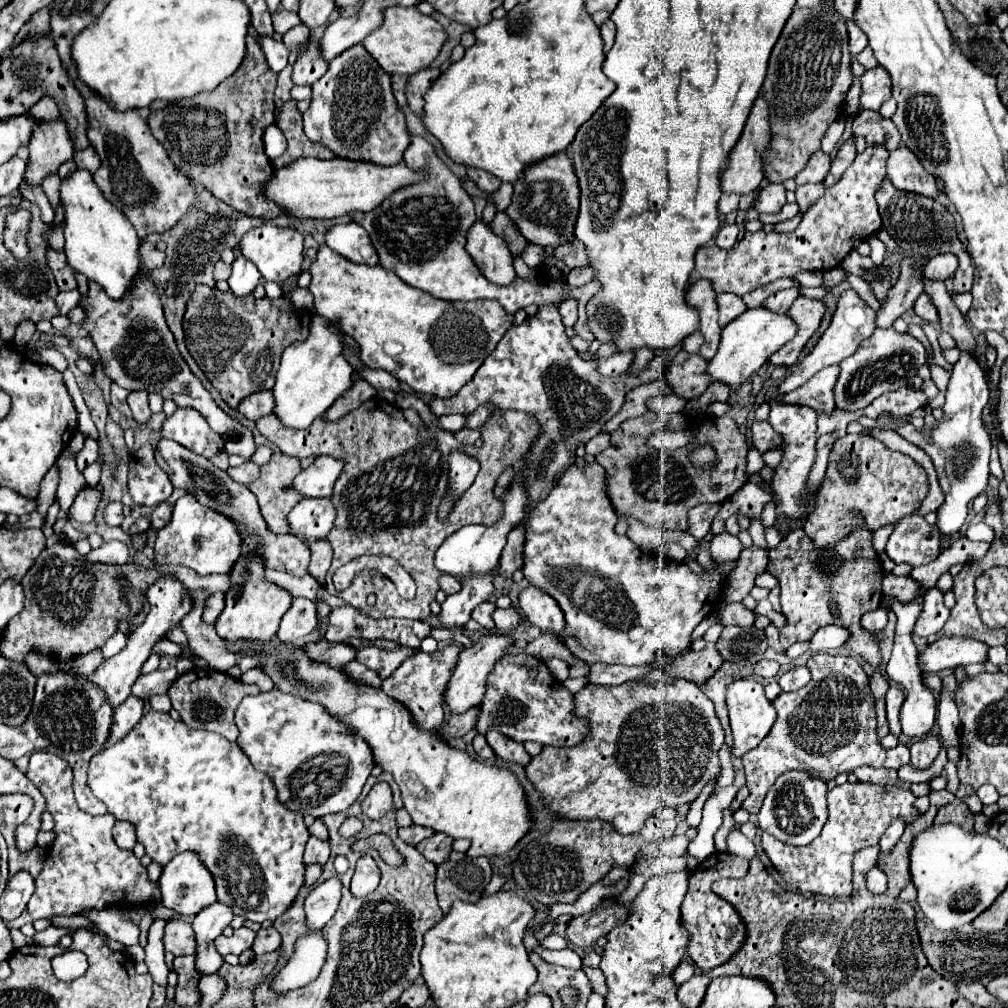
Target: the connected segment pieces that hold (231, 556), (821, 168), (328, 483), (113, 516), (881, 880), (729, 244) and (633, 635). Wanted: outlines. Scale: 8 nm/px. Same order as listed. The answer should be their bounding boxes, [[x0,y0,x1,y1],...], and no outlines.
[[155,494,241,576],[795,152,831,184],[293,456,343,498],[105,502,123,526],[867,866,887,894],[715,224,739,248],[523,462,735,666]]

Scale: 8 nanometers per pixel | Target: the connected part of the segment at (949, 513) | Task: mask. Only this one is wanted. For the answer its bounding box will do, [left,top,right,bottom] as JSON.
[879,352,991,536]

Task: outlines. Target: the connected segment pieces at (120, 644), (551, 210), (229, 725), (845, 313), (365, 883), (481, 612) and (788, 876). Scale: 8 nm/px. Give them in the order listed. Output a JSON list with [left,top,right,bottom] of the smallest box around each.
[[101,632,127,658],[507,152,579,248],[167,668,259,742],[777,290,875,394],[351,854,379,896],[473,602,497,630],[761,782,919,898]]

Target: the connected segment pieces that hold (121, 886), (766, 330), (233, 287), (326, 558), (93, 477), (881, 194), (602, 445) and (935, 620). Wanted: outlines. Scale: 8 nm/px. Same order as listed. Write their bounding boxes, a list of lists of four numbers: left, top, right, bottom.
[[27,752,161,920],[707,308,795,390],[227,254,266,298],[309,540,331,586],[83,464,101,486],[875,180,973,294],[585,432,609,456],[915,588,949,638]]

